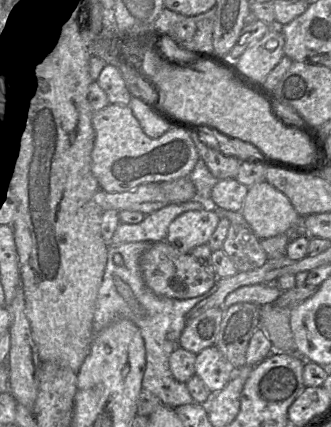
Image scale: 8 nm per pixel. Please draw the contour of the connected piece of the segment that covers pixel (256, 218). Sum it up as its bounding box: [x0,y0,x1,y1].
[241,181,299,240]

